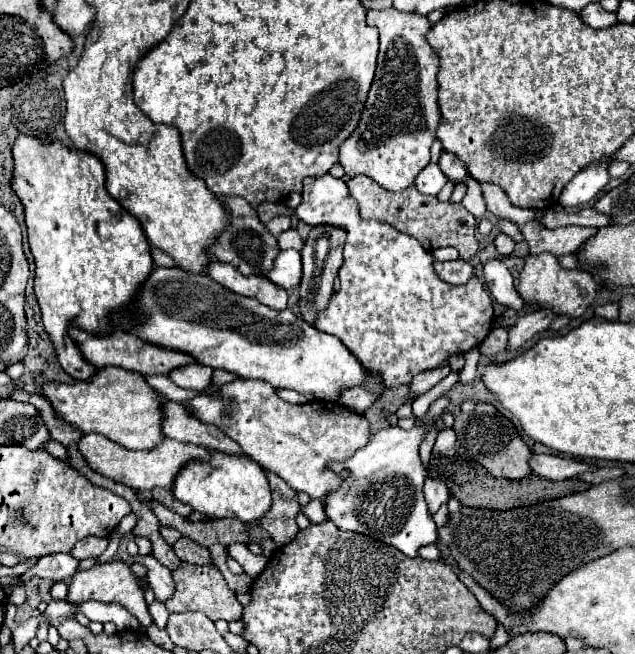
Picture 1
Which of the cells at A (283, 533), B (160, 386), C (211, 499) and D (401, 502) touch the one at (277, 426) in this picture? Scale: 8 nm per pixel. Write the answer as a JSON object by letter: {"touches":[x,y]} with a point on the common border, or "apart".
{"A":{"touches":[282,479]},"B":{"touches":[191,399]},"C":{"touches":[255,461]},"D":{"touches":[341,472]}}

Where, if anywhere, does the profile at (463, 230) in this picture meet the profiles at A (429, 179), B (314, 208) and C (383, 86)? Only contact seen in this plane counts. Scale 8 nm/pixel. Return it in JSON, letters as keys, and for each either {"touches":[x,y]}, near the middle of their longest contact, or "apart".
{"A":{"touches":[423,193]},"B":{"touches":[385,221]},"C":{"touches":[381,185]}}

